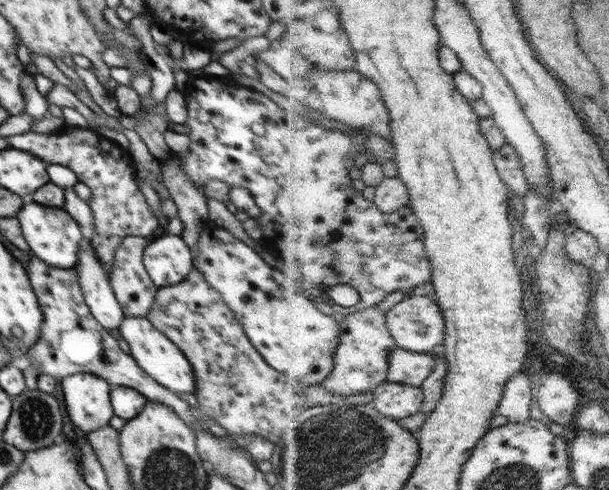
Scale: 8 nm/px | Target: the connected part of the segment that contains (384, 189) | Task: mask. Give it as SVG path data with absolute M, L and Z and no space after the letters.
M387 177L376 189L377 204L389 214L411 206L409 185L398 177Z

